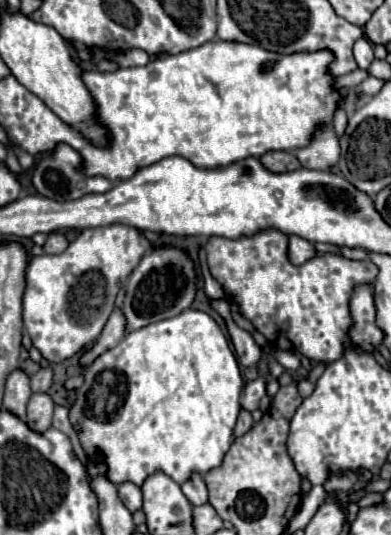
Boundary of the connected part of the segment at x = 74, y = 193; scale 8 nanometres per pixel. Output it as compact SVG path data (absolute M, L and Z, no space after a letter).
M57 145L53 155L45 155L37 161L33 175L31 175L31 181L33 181L39 195L55 199L55 201L73 201L73 199L81 199L81 197L91 195L91 193L105 193L113 187L113 183L101 175L85 177L79 171L79 167L81 167L79 153L75 149L71 149L69 145Z

